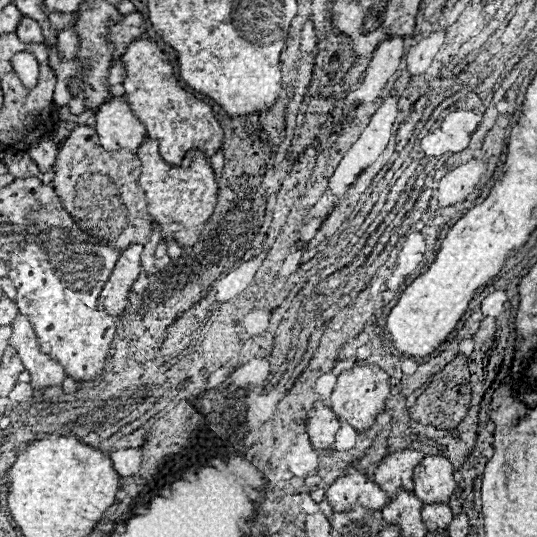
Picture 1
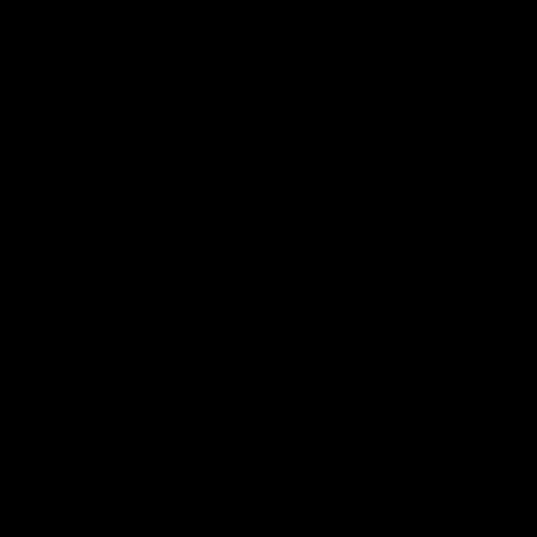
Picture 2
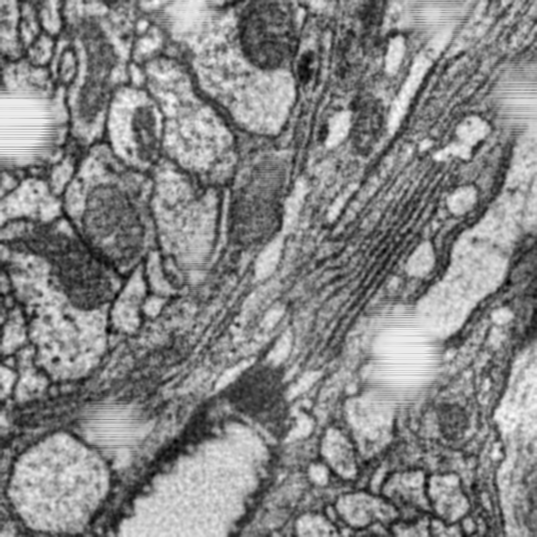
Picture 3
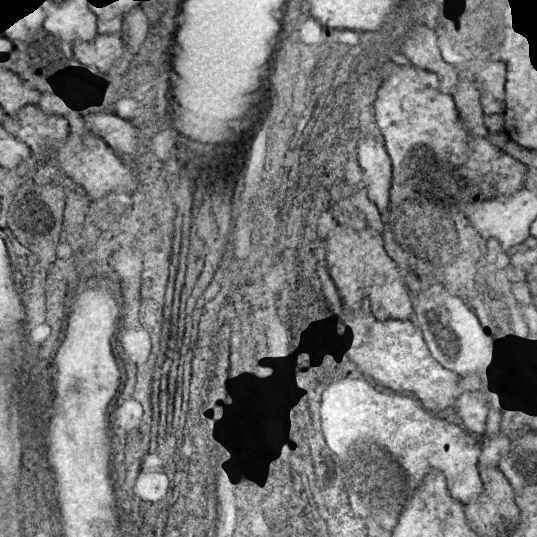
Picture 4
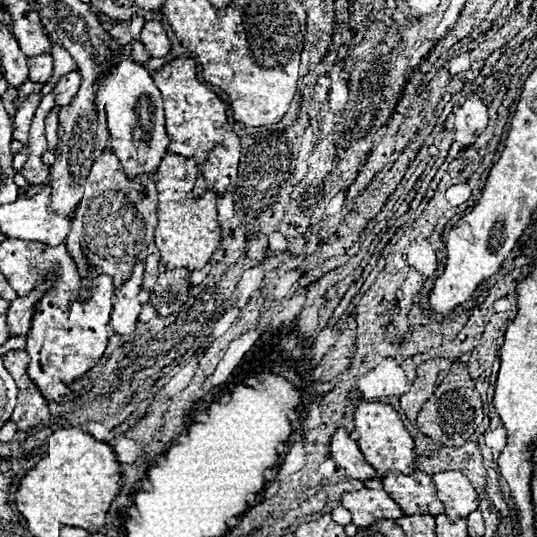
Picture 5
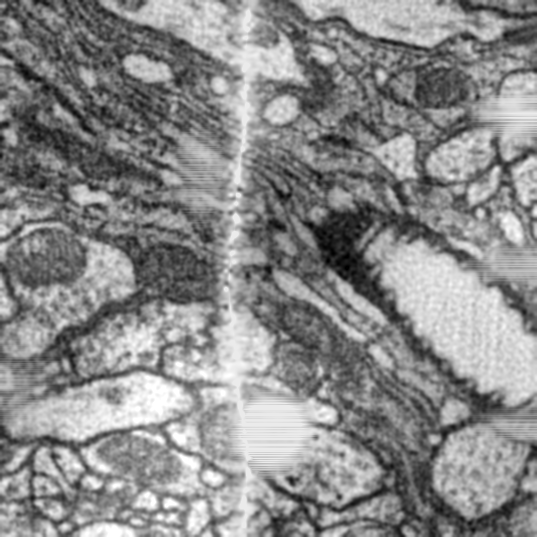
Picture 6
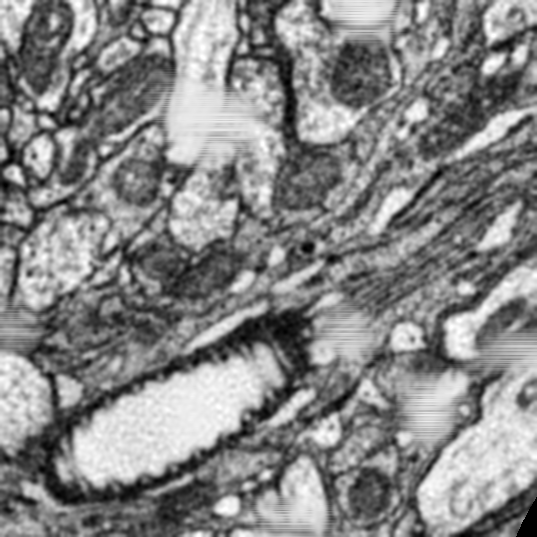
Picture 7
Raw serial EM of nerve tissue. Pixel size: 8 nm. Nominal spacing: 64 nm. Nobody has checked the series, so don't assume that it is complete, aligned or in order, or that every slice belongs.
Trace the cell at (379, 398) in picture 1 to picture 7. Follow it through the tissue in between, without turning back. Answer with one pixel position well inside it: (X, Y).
(305, 500)

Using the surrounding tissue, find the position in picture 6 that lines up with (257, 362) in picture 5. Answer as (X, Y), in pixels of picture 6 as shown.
(372, 282)

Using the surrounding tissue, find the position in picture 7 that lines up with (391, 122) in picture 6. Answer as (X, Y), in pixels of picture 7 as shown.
(357, 431)

